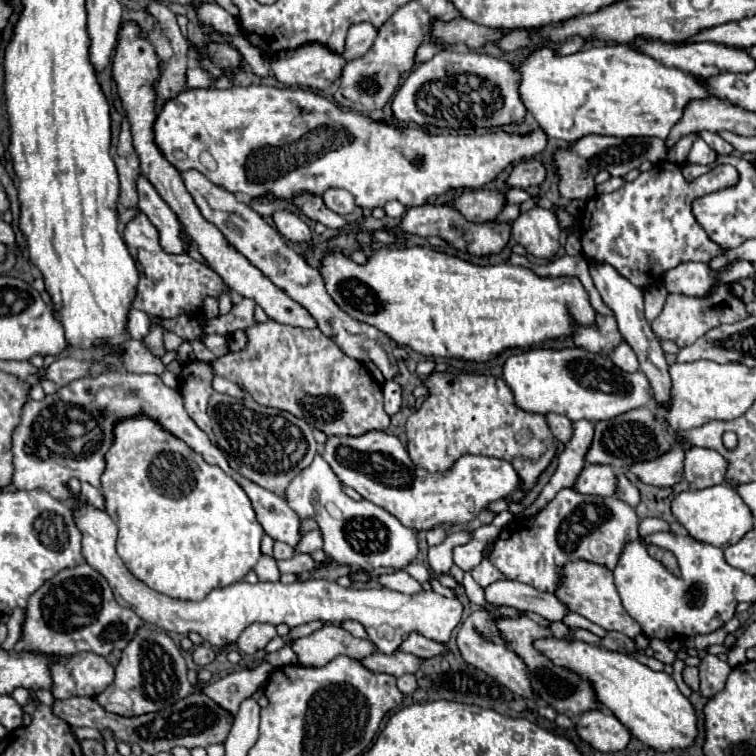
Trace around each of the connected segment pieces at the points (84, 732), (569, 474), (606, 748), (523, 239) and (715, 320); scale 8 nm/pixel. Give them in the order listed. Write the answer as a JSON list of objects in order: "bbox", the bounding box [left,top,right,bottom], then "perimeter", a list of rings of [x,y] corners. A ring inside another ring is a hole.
[{"bbox":[72,728,104,744],"perimeter":[[[72,728],[72,730],[74,730],[74,734],[76,734],[78,740],[84,740],[84,738],[96,738],[98,742],[104,744],[104,738],[102,738],[102,734],[100,734],[98,728]]]},{"bbox":[515,420,594,518],"perimeter":[[[578,420],[578,422],[572,422],[572,430],[574,430],[574,434],[572,434],[570,442],[564,444],[564,450],[558,456],[558,468],[556,468],[554,476],[544,486],[538,500],[530,508],[526,508],[522,514],[516,515],[515,518],[534,516],[540,508],[546,506],[546,502],[550,502],[556,496],[558,490],[574,486],[578,474],[584,468],[584,454],[588,452],[590,444],[592,444],[594,424],[588,420]]]},{"bbox":[578,710,630,752],"perimeter":[[[590,710],[578,718],[578,736],[598,752],[618,752],[630,742],[628,728],[606,710]]]},{"bbox":[512,208,560,260],"perimeter":[[[530,208],[512,222],[512,240],[522,244],[528,254],[550,260],[558,250],[560,224],[552,210]]]},{"bbox":[650,282,750,348],"perimeter":[[[716,282],[714,288],[702,298],[684,296],[684,294],[668,294],[664,310],[650,324],[652,324],[652,330],[654,330],[658,340],[672,340],[678,344],[678,348],[684,348],[684,346],[690,346],[694,340],[698,340],[702,334],[706,334],[710,328],[720,326],[720,324],[734,324],[734,322],[744,320],[748,316],[750,314],[746,312],[744,300],[740,300],[732,292],[730,284]]]}]

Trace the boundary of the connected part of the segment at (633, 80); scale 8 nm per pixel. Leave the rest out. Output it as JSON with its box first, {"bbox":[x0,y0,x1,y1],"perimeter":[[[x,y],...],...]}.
{"bbox":[514,44,708,144],"perimeter":[[[542,44],[532,48],[532,52],[514,66],[520,74],[518,92],[526,110],[550,138],[568,144],[586,134],[666,138],[670,128],[682,118],[690,100],[708,98],[704,84],[700,84],[696,76],[662,66],[624,44],[592,46],[568,56],[560,56]]]}

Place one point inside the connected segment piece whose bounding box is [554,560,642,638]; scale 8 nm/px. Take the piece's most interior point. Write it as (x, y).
(587, 588)

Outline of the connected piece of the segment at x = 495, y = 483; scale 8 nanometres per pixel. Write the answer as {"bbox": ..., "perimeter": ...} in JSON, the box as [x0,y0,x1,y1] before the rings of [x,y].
{"bbox":[322,430,522,530],"perimeter":[[[370,430],[358,438],[328,436],[322,458],[326,458],[342,486],[354,488],[362,498],[388,510],[412,530],[430,530],[438,524],[466,524],[490,502],[522,488],[518,472],[510,462],[488,456],[462,456],[456,462],[458,468],[454,466],[454,470],[444,474],[428,474],[424,468],[412,464],[398,438],[382,430]]]}

